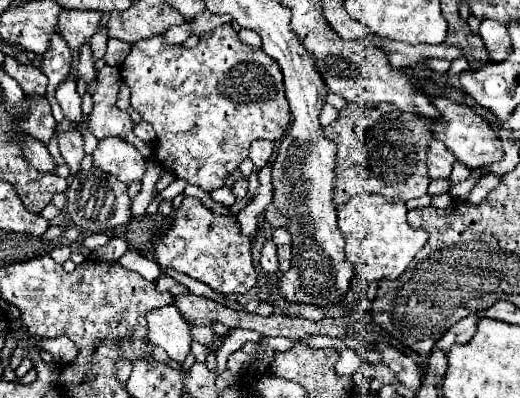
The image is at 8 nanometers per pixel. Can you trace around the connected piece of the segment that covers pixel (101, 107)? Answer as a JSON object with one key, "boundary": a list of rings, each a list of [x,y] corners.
{"boundary":[[[105,66],[101,72],[99,72],[99,86],[93,94],[93,112],[89,114],[89,128],[91,132],[101,140],[101,138],[123,138],[123,140],[129,140],[131,144],[135,144],[135,148],[145,156],[153,156],[153,148],[139,140],[135,134],[133,134],[133,126],[135,122],[131,120],[129,112],[125,110],[119,110],[115,106],[115,100],[117,100],[117,92],[119,92],[119,86],[121,86],[121,76],[119,76],[119,68],[115,66]]]}

